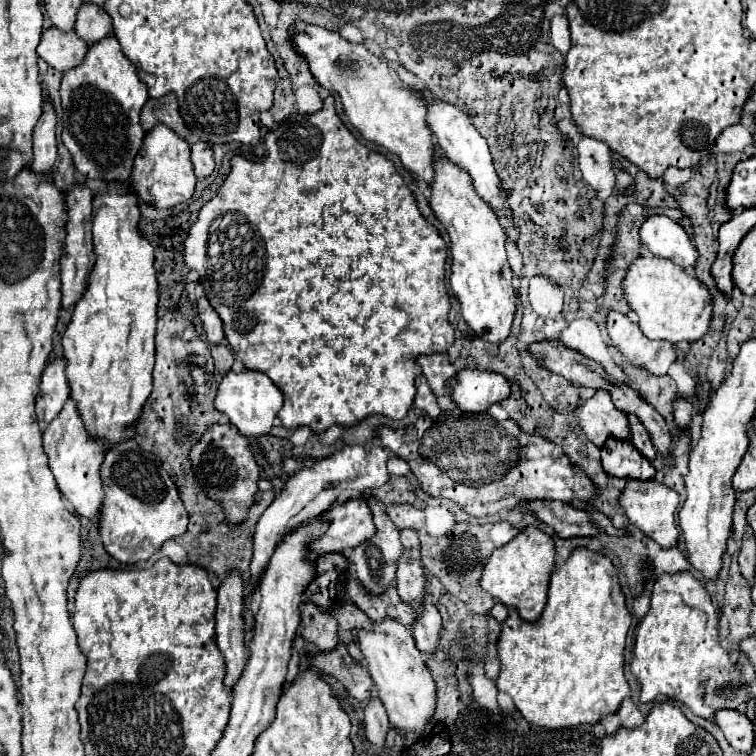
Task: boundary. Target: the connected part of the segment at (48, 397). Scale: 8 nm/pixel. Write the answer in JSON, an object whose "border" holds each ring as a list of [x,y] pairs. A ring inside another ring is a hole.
{"border":[[[53,359],[41,377],[35,411],[41,431],[47,429],[47,425],[61,413],[65,401],[69,399],[69,385],[65,379],[65,359]]]}

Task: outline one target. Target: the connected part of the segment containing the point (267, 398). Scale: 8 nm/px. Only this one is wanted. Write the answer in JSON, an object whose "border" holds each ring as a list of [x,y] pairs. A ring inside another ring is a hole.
{"border":[[[243,369],[241,373],[227,371],[221,377],[221,383],[217,385],[217,397],[215,397],[215,409],[229,417],[229,421],[237,427],[237,431],[245,437],[259,437],[267,435],[273,427],[273,419],[277,417],[277,411],[283,407],[281,391],[275,387],[275,383],[259,371]]]}

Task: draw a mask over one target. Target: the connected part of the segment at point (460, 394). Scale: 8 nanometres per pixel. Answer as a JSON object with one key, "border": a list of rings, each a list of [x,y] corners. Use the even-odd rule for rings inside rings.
{"border":[[[463,369],[453,379],[453,401],[461,411],[483,413],[493,403],[501,403],[511,395],[507,379],[499,373]]]}

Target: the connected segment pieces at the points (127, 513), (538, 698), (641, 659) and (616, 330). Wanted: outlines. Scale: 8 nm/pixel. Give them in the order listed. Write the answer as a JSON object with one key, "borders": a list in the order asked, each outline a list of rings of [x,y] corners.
{"borders":[[[[129,439],[107,451],[101,465],[105,499],[99,517],[99,531],[109,555],[121,563],[139,563],[155,555],[161,545],[187,531],[187,511],[179,491],[161,461]]],[[[577,547],[571,551],[565,563],[555,565],[547,607],[537,621],[527,623],[515,609],[509,611],[509,619],[503,623],[503,631],[497,643],[501,659],[497,689],[511,695],[515,707],[529,723],[547,729],[595,725],[601,717],[613,715],[624,698],[629,697],[629,683],[623,673],[623,649],[629,625],[631,613],[625,603],[617,567],[609,557],[587,547]]],[[[673,573],[659,575],[651,593],[651,609],[641,619],[635,629],[635,649],[631,661],[631,673],[641,683],[641,701],[653,701],[657,695],[667,695],[673,701],[685,703],[695,715],[703,719],[713,719],[713,715],[721,709],[735,709],[745,713],[747,703],[753,695],[747,691],[747,681],[741,669],[729,659],[727,649],[721,647],[719,641],[719,613],[715,615],[709,591],[689,573]]],[[[611,311],[607,317],[611,343],[637,367],[645,367],[653,375],[667,375],[667,369],[677,361],[677,351],[669,341],[651,341],[639,325],[627,315]]]]}

